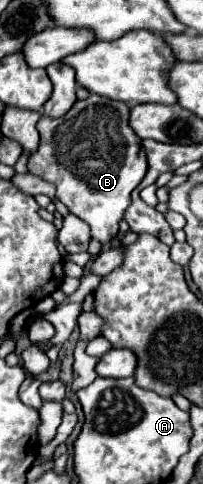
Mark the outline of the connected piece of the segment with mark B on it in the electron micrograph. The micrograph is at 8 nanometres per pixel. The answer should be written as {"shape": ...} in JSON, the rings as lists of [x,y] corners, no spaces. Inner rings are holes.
{"shape":[[[90,95],[84,101],[76,101],[72,109],[60,119],[42,117],[38,121],[40,147],[28,159],[28,171],[44,181],[54,183],[56,197],[68,207],[70,213],[78,215],[90,225],[92,237],[102,245],[110,243],[118,235],[118,225],[132,203],[132,191],[140,185],[140,181],[146,175],[146,155],[140,145],[140,139],[128,125],[128,111],[128,105],[122,101]]]}

